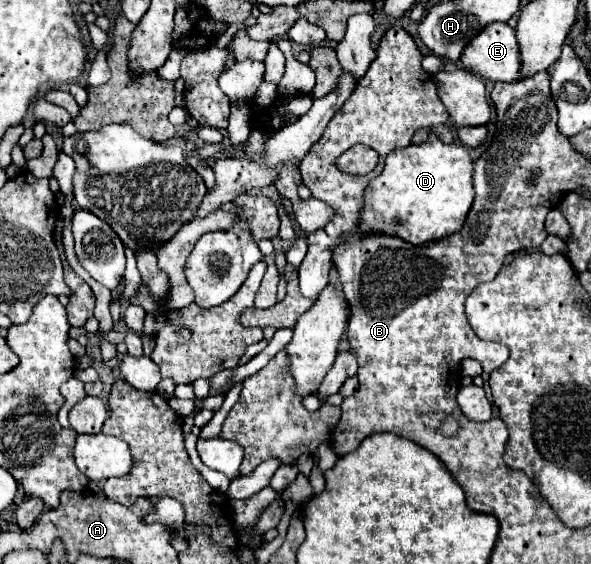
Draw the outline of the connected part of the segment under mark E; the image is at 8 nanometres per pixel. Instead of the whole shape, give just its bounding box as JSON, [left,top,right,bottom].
[460,24,520,82]

